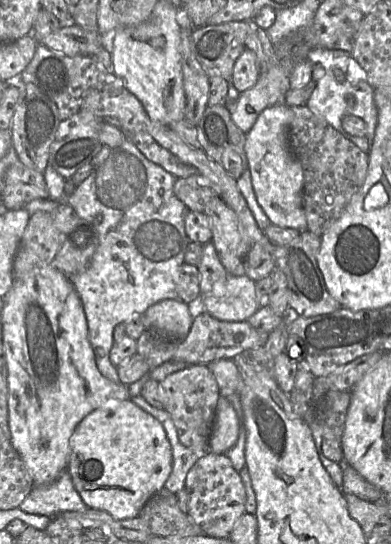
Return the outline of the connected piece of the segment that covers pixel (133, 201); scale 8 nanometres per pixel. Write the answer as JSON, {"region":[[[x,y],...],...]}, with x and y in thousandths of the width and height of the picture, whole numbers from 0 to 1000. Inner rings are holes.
{"region":[[[327,256],[299,270],[263,267],[233,301],[238,303],[233,320],[174,362],[164,353],[169,329],[123,301],[110,318],[125,355],[123,366],[87,366],[59,382],[77,397],[100,388],[136,392],[153,375],[151,371],[159,369],[179,377],[207,403],[246,419],[248,458],[223,493],[179,517],[217,574],[225,623],[251,680],[271,697],[312,706],[299,688],[299,675],[281,662],[281,645],[292,632],[289,608],[302,596],[325,596],[345,585],[363,583],[384,563],[419,550],[455,550],[450,520],[460,493],[473,483],[471,471],[486,443],[471,412],[481,384],[445,357],[450,325],[376,292]]]}

